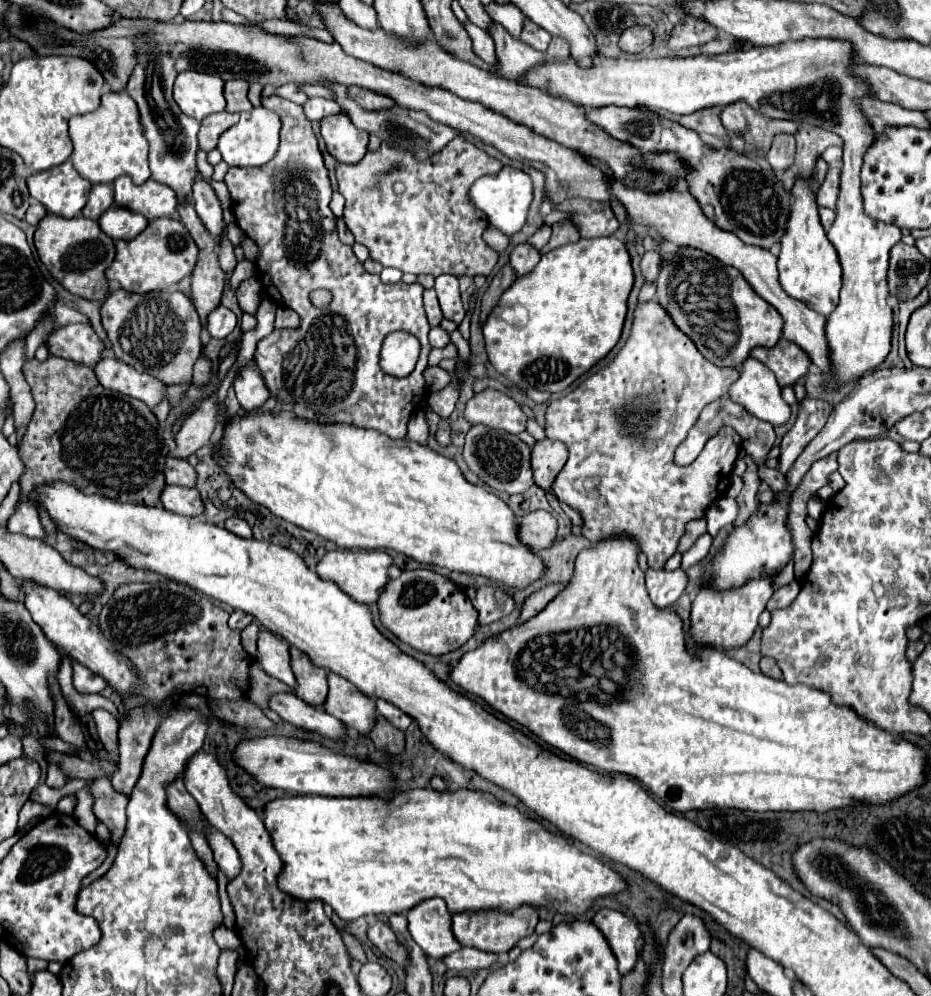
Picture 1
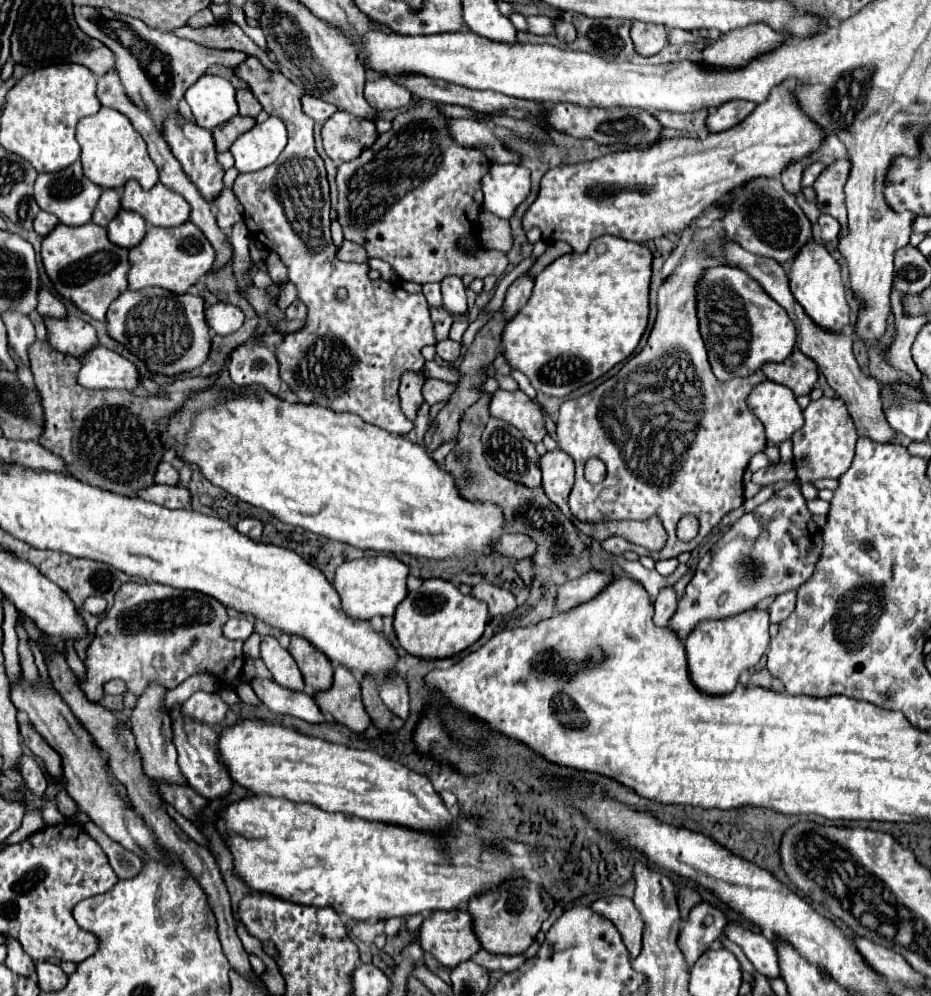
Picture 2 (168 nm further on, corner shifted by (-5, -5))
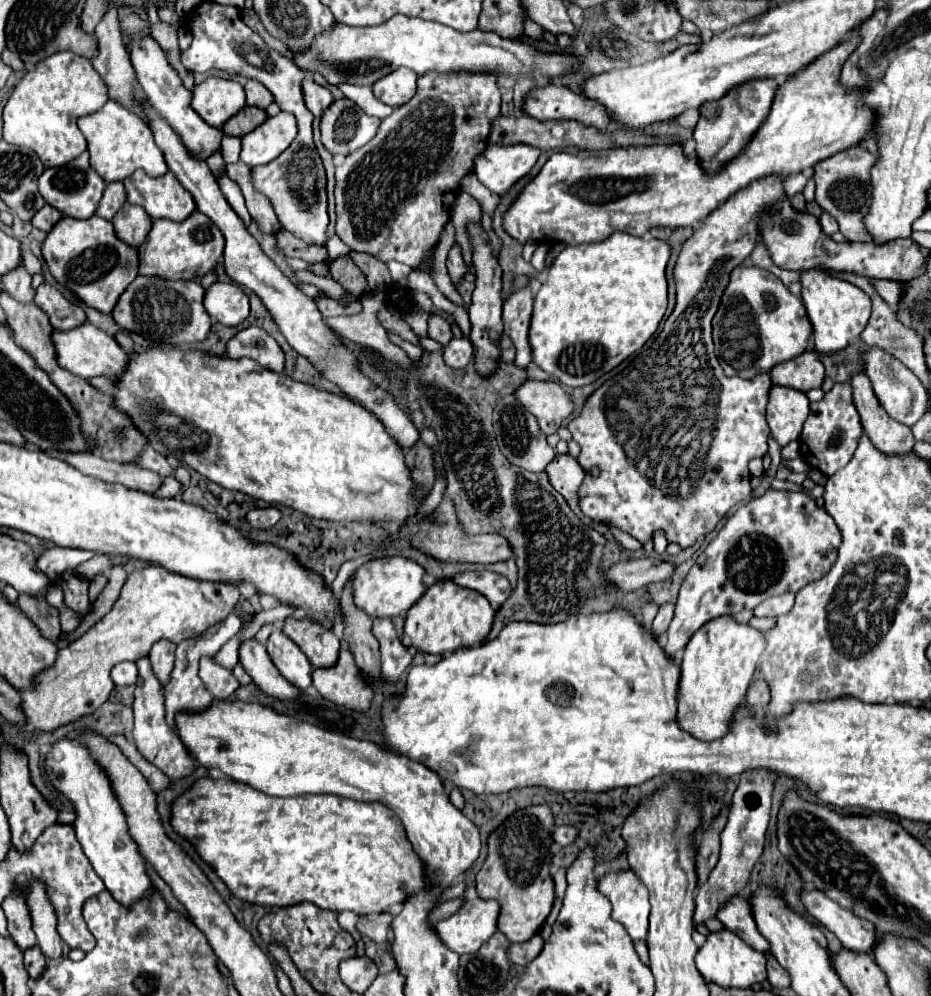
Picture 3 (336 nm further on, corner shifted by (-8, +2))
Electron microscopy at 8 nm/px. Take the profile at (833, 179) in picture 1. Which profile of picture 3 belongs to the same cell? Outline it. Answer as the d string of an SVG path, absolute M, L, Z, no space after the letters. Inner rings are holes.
M854 146L848 150L842 150L814 166L814 180L816 180L816 202L822 210L832 214L840 226L840 232L850 242L870 242L870 234L866 232L862 218L868 212L870 206L870 168L874 164L874 154L868 150ZM862 202L862 204L860 204Z

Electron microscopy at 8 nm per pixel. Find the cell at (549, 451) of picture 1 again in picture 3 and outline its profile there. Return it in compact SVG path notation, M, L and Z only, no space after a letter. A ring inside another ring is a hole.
M556 454L556 458L546 468L546 474L554 490L558 490L566 498L574 514L582 514L578 506L578 488L584 480L584 470L578 464L578 460L572 458L570 454Z

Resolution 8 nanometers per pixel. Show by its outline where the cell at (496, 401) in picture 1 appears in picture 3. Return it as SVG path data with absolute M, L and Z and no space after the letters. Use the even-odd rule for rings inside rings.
M526 380L514 390L514 398L538 418L536 422L544 434L554 434L574 408L570 396L556 382Z

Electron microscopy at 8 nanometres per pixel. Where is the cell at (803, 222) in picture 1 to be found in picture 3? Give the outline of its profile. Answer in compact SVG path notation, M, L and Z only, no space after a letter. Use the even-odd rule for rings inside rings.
M804 270L800 272L802 284L802 302L806 306L808 318L814 328L814 350L820 354L838 352L858 338L870 318L870 298L858 286L832 276L828 270Z

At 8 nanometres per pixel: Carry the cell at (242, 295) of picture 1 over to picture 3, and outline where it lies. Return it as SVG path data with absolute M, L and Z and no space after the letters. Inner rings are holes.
M224 174L220 180L218 180L218 184L220 184L220 190L222 190L222 194L226 196L226 200L230 202L230 206L234 208L234 212L242 218L242 222L244 222L244 226L248 228L250 226L250 222L252 222L252 218L250 218L250 214L248 214L248 210L246 210L246 204L244 204L244 196L242 196L242 192L240 192L240 188Z

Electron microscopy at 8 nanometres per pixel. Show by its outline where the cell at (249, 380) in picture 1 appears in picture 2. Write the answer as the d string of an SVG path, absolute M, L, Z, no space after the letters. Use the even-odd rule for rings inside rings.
M245 341L229 357L229 375L235 385L265 385L265 389L277 395L281 387L279 361L269 347L261 347L255 341Z

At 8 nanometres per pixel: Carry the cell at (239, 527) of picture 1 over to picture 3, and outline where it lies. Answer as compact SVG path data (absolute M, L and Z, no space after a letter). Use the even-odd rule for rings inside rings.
M256 508L246 514L246 522L256 530L268 530L280 520L280 512L276 508Z

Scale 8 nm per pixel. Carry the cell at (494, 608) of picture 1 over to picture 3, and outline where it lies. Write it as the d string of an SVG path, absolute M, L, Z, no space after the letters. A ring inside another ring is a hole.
M482 570L482 572L462 572L458 576L454 576L454 582L458 582L460 586L466 586L466 588L472 588L472 590L478 590L480 594L484 594L492 608L498 610L506 598L512 594L512 586L510 582L496 574L496 572L490 572L490 570Z

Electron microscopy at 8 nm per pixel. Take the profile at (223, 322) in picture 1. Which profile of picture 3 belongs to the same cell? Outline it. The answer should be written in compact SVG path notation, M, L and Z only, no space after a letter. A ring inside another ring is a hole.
M214 282L204 296L206 312L224 326L238 326L248 318L248 296L236 284Z

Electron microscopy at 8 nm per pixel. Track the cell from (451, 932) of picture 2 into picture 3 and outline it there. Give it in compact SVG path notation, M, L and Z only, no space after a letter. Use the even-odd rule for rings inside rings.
M464 900L456 914L436 924L436 932L456 954L474 954L496 932L498 910L496 900Z

